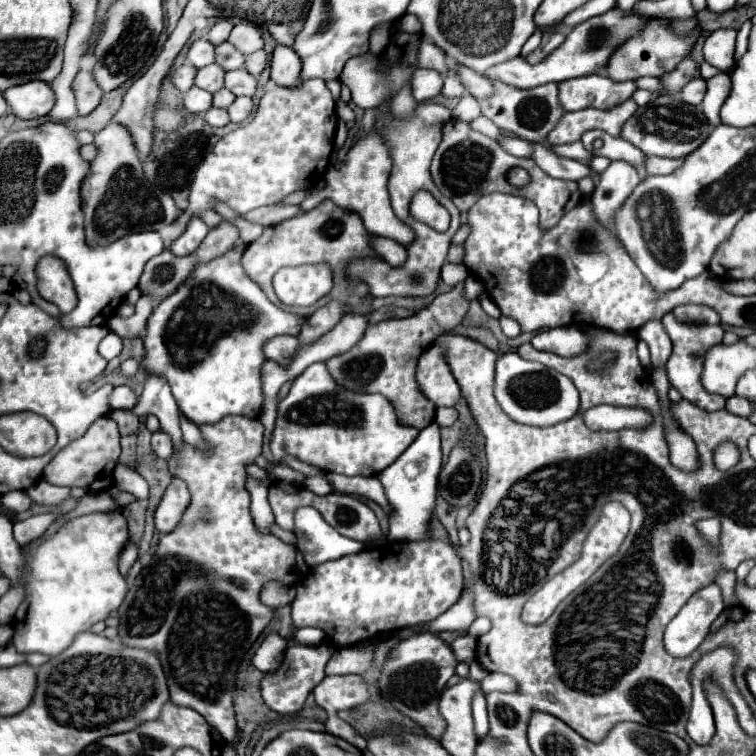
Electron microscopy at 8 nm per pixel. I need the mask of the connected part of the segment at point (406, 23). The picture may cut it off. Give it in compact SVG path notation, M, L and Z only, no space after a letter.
M404 14L402 20L400 20L400 30L402 32L410 32L410 34L418 34L420 32L418 18L414 18L412 14Z

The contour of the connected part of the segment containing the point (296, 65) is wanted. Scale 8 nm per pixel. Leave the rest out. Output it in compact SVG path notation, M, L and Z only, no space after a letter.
M276 44L270 60L270 78L284 88L296 88L298 86L298 74L300 74L300 58L298 54L284 44Z

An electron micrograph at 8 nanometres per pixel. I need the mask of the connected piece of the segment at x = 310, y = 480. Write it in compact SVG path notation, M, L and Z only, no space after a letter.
M320 472L318 476L308 476L308 478L304 480L304 486L306 486L308 490L312 490L314 494L322 494L322 496L332 492L332 486L330 486L330 482L328 482L328 478L326 478L324 472Z

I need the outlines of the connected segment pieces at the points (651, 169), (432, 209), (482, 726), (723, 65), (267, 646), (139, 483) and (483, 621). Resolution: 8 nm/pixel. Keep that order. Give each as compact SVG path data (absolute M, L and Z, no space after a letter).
M648 158L646 160L646 168L648 168L648 174L670 174L674 172L676 168L682 166L682 160L684 158L678 158L678 160L670 160L670 158Z
M426 190L414 194L410 202L410 214L420 222L424 222L426 226L434 228L436 232L446 232L450 226L448 210Z
M476 690L474 698L472 698L472 716L474 716L474 730L476 736L482 738L488 732L488 714L486 714L486 700L484 700L484 692Z
M734 28L714 30L704 42L704 60L720 72L730 72L736 64L736 34Z
M270 632L264 642L260 644L260 648L256 650L252 664L260 670L260 672L272 672L276 668L276 664L280 664L282 656L286 650L286 640L278 634L278 632Z
M118 464L114 468L114 484L116 484L116 488L120 488L124 492L134 494L138 500L146 500L148 498L146 480L140 474L136 474L132 468L124 466L124 464Z
M476 618L476 620L472 622L472 626L468 628L468 634L474 636L474 638L478 638L478 636L482 636L482 634L488 632L488 630L490 630L490 620L488 620L488 618Z

